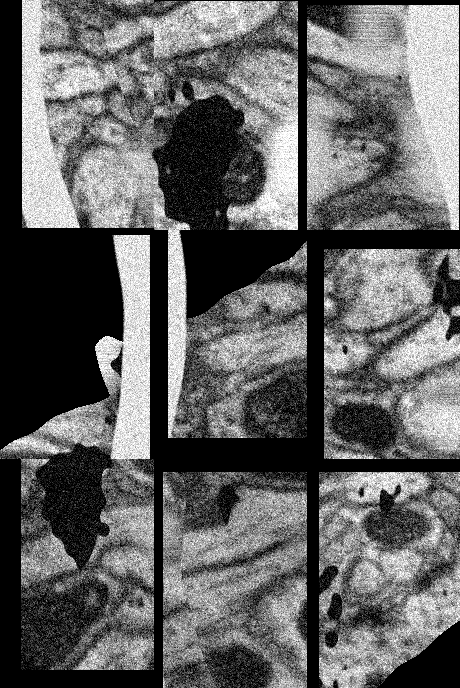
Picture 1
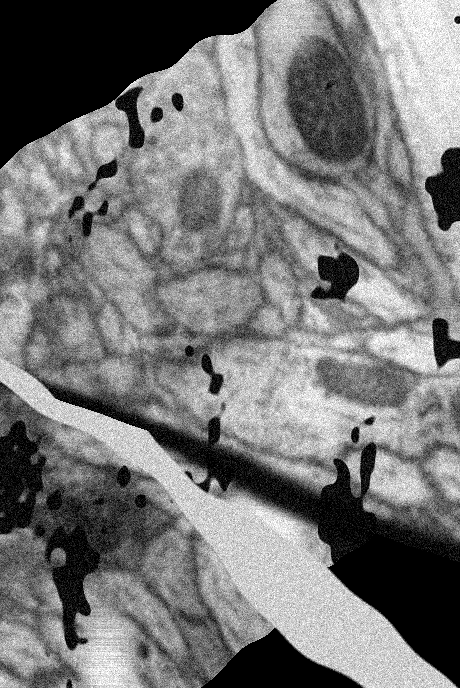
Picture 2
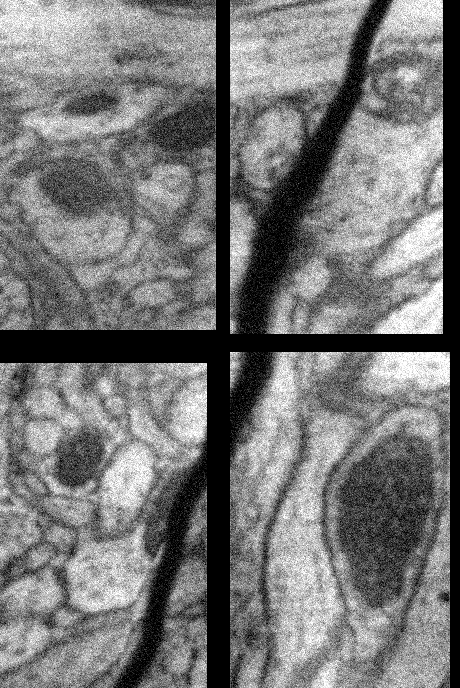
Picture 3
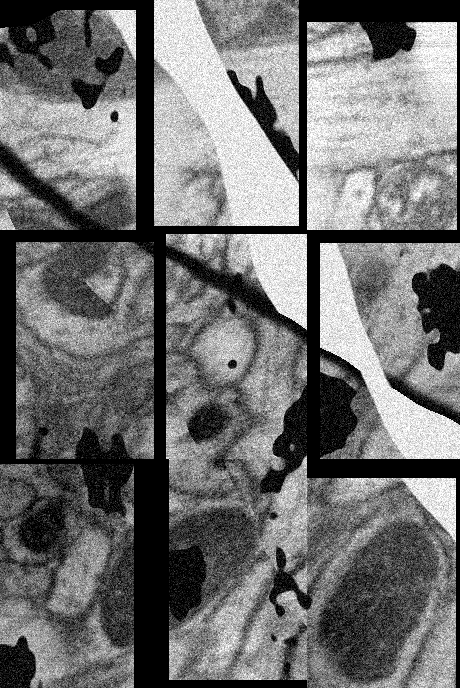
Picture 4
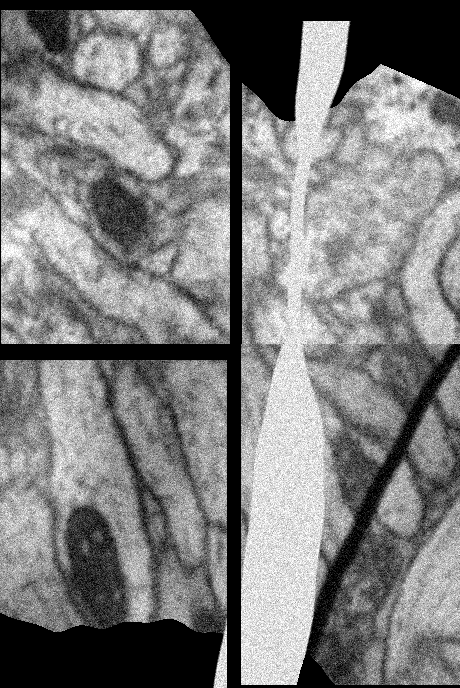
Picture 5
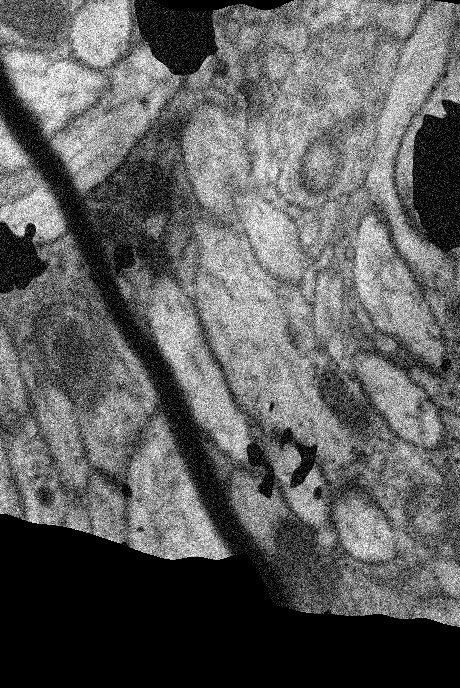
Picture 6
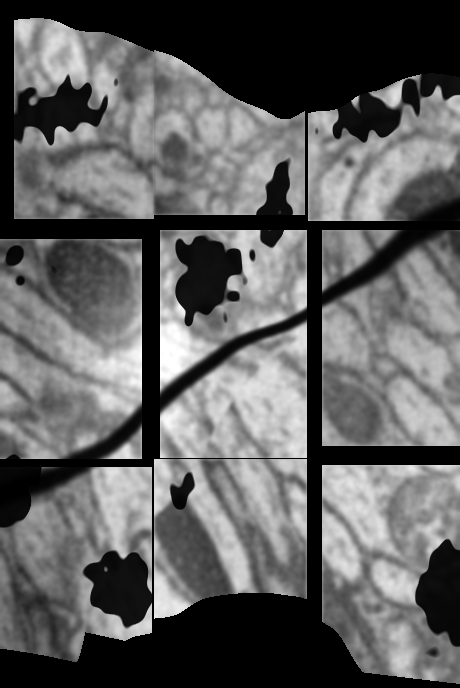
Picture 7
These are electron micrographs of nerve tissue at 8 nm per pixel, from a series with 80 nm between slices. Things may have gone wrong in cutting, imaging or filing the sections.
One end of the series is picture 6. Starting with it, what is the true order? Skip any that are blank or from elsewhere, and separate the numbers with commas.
6, 2, 5, 7, 4, 3, 1

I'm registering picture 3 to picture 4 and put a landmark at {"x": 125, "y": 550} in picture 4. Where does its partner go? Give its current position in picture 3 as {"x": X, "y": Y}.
{"x": 169, "y": 486}

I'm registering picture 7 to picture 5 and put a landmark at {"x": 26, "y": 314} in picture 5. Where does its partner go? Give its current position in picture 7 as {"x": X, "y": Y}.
{"x": 25, "y": 406}

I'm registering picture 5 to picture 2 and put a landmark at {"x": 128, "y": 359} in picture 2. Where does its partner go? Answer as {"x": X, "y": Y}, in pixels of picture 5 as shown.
{"x": 142, "y": 278}

